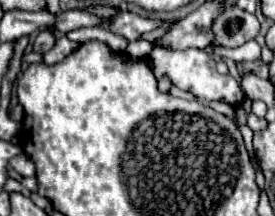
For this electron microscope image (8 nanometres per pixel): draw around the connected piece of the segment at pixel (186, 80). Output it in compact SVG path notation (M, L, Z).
M154 47L154 51L150 53L150 67L152 67L152 73L156 75L156 79L168 77L178 89L190 91L198 99L222 101L232 107L238 107L244 101L244 93L242 93L238 81L232 75L220 75L216 71L216 61L206 51L200 51L200 49L170 51L170 49L162 49L162 47Z

